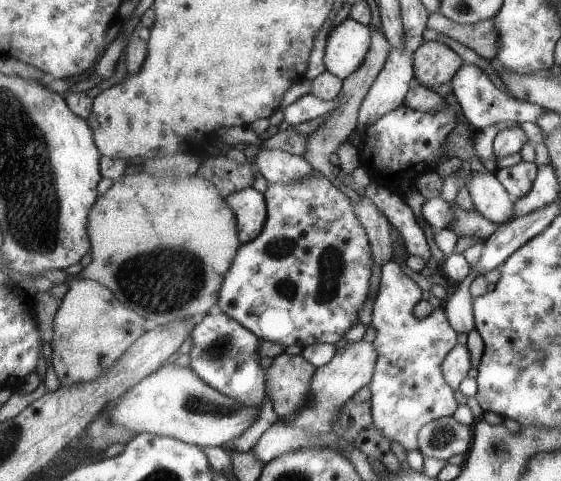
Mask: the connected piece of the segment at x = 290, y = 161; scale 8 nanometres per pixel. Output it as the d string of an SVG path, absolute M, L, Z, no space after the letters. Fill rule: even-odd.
M260 146L254 160L256 172L270 184L288 184L300 177L318 173L303 157L297 157L278 149L272 150Z

